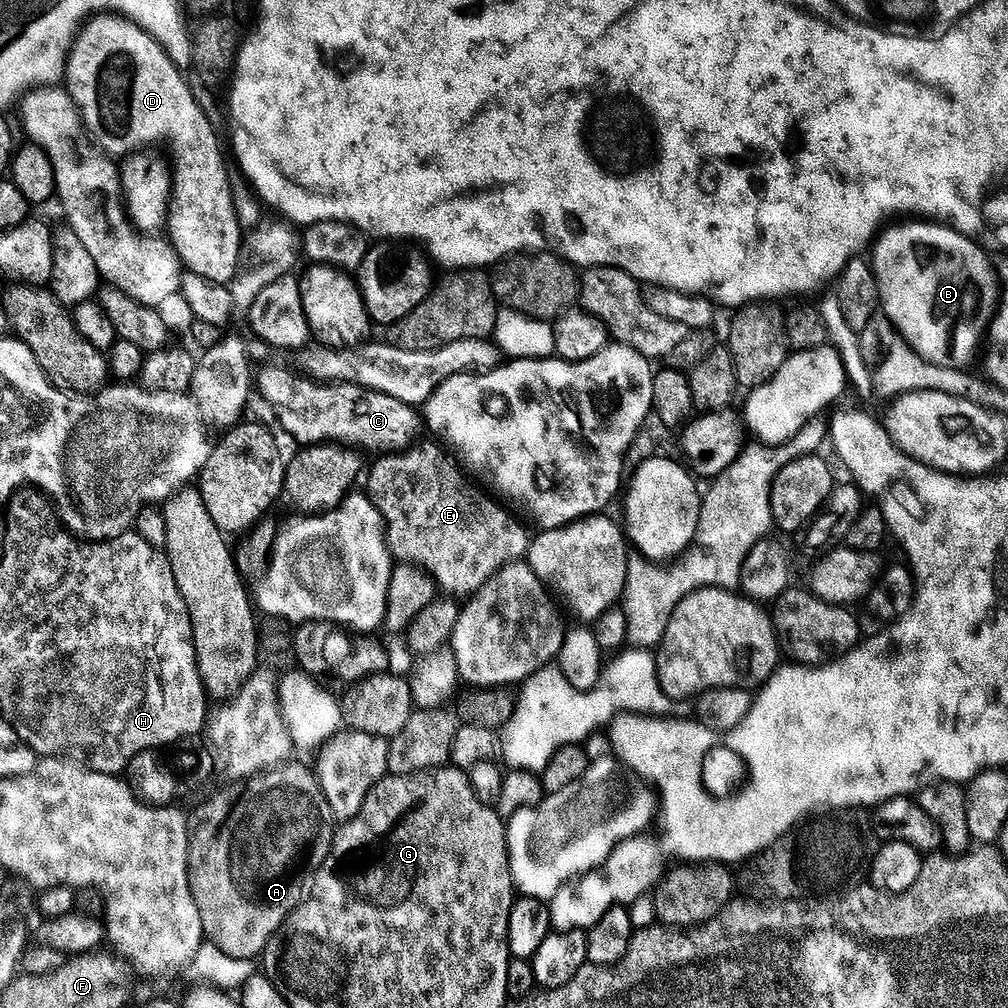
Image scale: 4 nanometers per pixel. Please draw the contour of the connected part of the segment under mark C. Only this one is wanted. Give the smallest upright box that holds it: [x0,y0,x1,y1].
[258,364,422,450]

